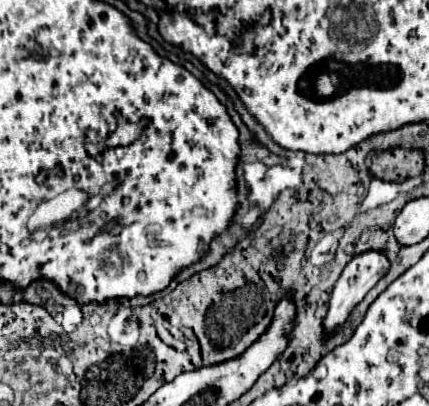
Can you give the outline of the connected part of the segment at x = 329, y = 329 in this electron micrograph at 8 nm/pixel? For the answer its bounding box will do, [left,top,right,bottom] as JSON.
[323,252,389,336]

